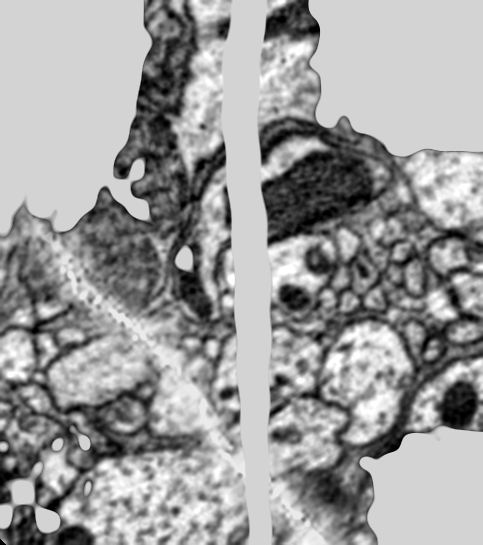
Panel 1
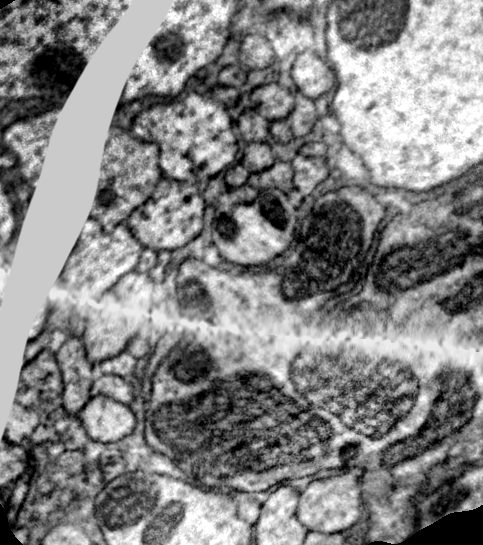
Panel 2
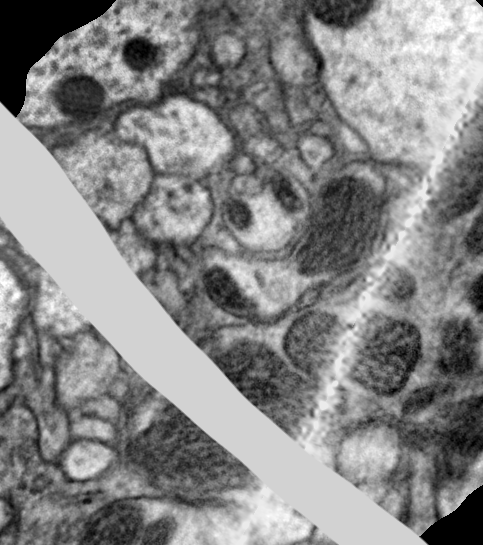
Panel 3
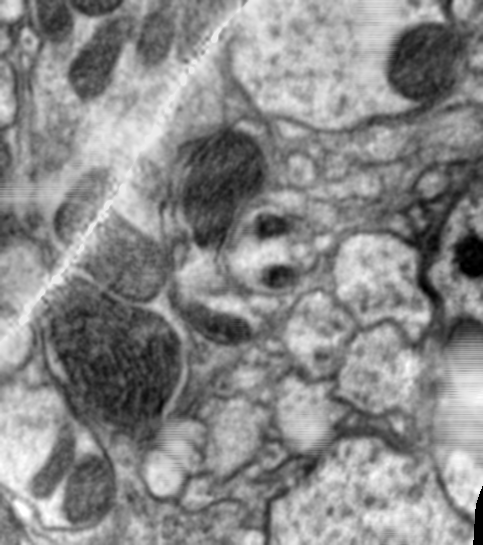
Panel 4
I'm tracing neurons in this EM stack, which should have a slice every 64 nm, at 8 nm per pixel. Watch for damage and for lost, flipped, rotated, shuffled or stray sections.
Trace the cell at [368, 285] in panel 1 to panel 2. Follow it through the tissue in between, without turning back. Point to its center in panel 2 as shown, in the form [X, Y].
[256, 156]

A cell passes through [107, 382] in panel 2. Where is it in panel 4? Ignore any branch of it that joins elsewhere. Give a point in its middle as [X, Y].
[185, 452]

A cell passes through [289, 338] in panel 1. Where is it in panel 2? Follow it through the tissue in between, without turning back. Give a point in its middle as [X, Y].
[172, 216]

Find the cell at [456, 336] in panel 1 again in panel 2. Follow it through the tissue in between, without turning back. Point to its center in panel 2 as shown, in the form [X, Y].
[255, 52]

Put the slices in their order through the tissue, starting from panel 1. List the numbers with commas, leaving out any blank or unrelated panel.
1, 4, 3, 2

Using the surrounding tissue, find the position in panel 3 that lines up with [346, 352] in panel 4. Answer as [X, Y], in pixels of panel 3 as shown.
[145, 198]

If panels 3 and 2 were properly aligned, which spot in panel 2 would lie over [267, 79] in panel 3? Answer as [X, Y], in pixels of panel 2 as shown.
[284, 94]

